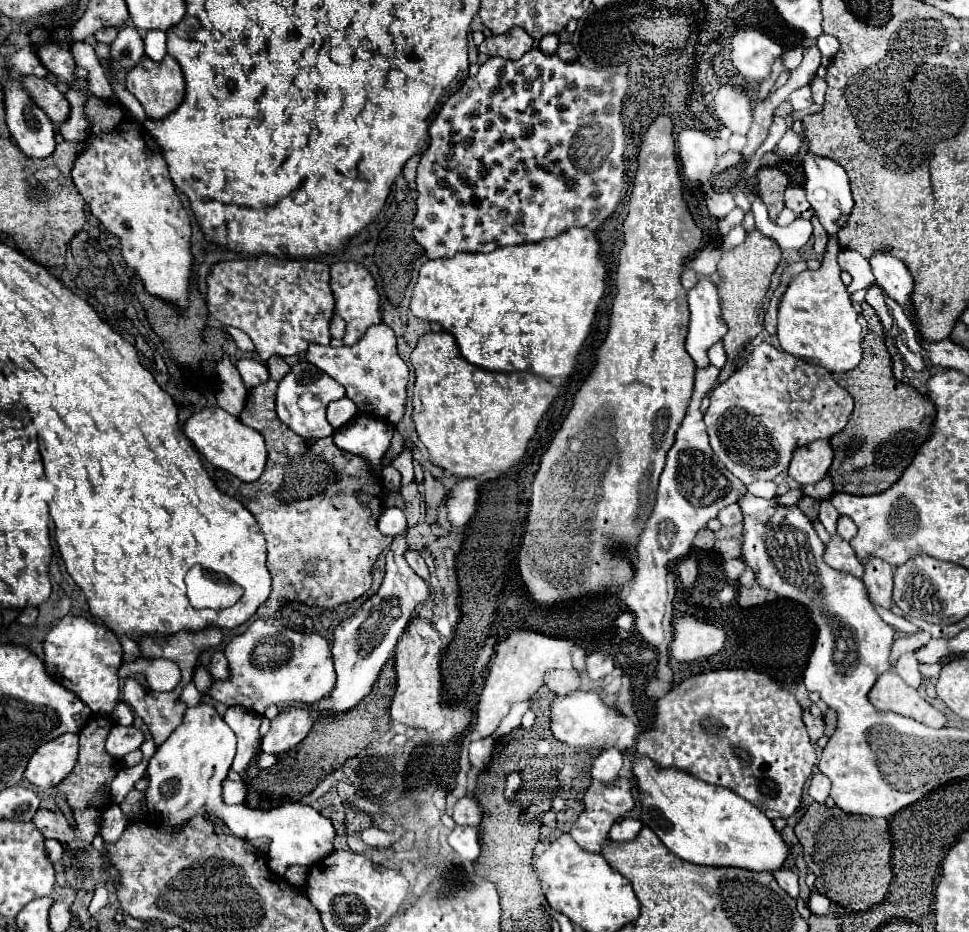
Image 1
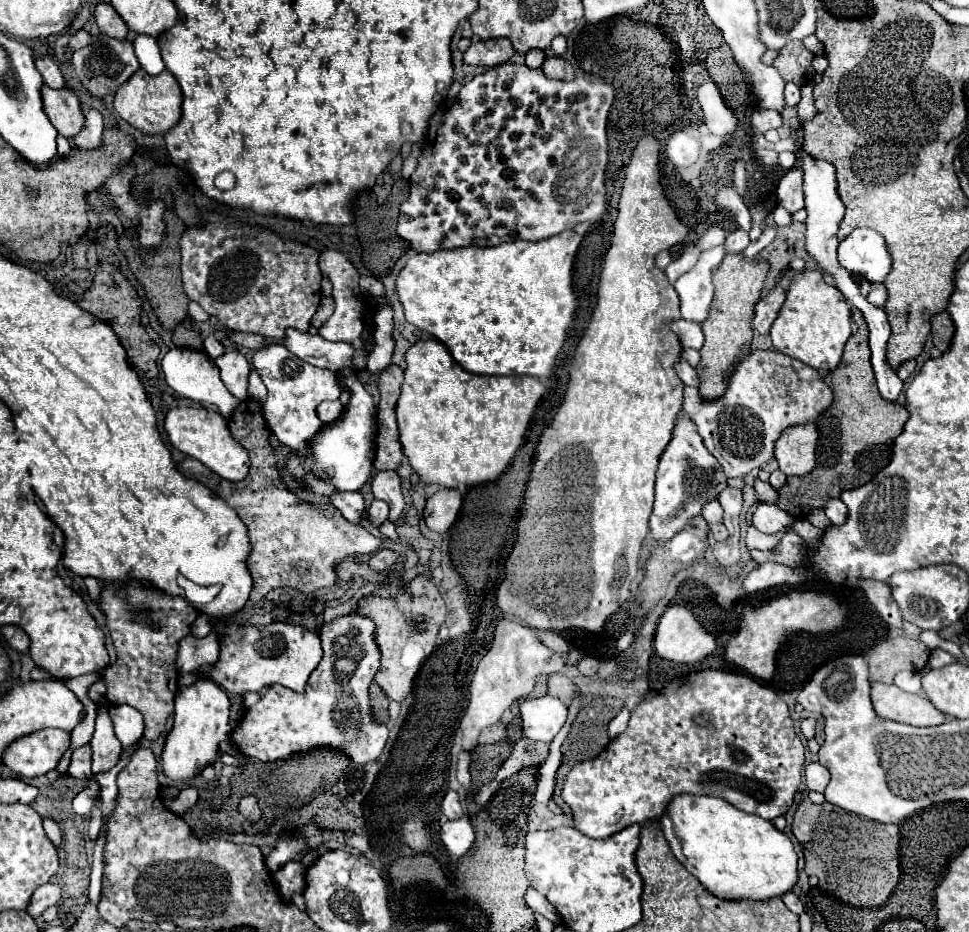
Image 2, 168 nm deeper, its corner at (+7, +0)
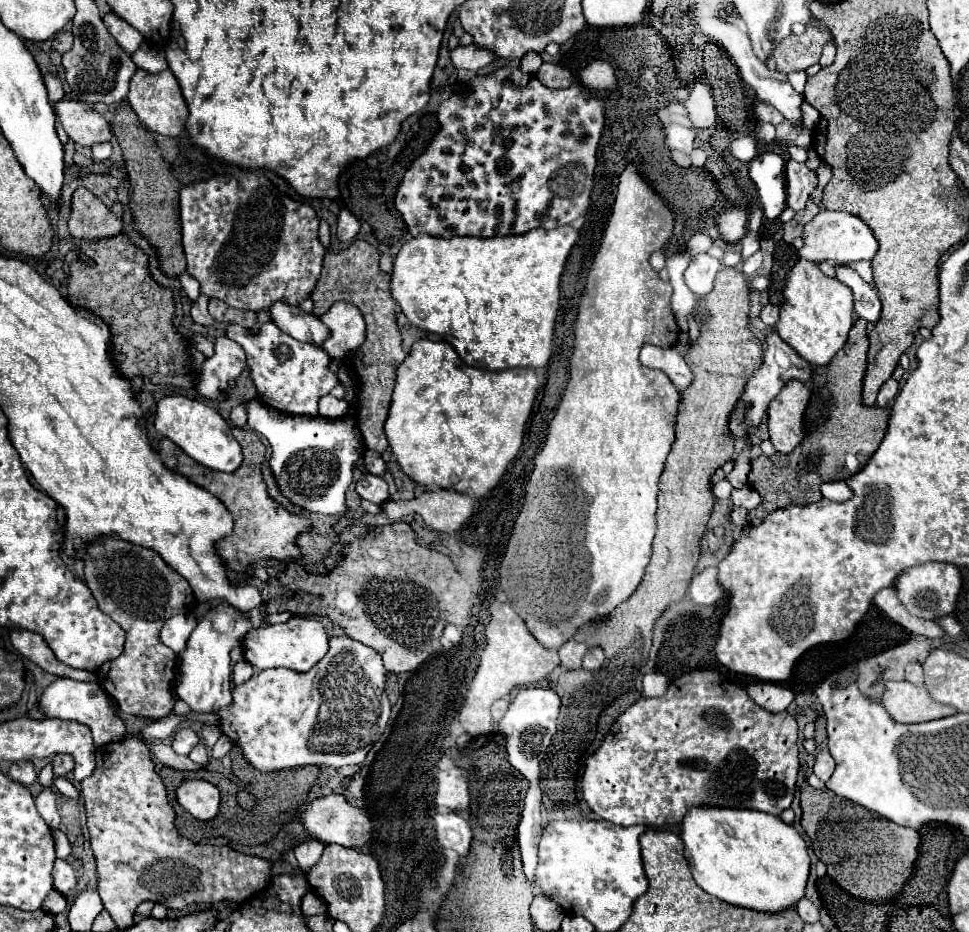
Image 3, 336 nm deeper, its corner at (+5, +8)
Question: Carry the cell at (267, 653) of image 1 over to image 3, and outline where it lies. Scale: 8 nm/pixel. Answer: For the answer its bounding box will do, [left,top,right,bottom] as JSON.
[243,617,327,673]

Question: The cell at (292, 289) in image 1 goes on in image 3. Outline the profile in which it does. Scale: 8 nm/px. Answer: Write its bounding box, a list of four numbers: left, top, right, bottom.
[179,171,325,313]

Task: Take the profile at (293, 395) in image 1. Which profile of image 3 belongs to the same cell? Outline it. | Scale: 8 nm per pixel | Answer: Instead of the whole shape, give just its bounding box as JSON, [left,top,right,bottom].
[227,323,339,415]

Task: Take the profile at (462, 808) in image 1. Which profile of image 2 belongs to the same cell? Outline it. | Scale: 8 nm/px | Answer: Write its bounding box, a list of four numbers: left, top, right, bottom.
[441,791,463,819]

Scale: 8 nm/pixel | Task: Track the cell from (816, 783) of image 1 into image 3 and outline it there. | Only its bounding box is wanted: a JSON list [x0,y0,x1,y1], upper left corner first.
[813,749,835,781]

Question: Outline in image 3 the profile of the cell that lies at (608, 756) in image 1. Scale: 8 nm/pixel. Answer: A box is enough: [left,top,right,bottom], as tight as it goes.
[643,673,669,697]

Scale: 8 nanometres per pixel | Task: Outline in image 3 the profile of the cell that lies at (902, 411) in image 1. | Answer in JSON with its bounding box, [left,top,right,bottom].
[747,319,891,525]

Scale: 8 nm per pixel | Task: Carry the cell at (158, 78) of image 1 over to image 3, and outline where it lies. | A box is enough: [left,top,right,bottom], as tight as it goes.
[127,69,189,137]

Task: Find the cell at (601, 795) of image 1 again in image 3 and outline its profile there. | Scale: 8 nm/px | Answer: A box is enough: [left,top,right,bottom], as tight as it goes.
[581,669,799,827]

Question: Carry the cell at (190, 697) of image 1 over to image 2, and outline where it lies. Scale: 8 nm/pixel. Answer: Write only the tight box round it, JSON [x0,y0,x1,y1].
[177,631,219,673]

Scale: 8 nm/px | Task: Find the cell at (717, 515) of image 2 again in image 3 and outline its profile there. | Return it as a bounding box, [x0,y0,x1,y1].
[711,481,733,499]

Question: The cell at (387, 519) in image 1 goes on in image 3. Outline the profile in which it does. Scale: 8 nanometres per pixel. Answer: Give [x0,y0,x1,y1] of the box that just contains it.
[357,473,389,505]

